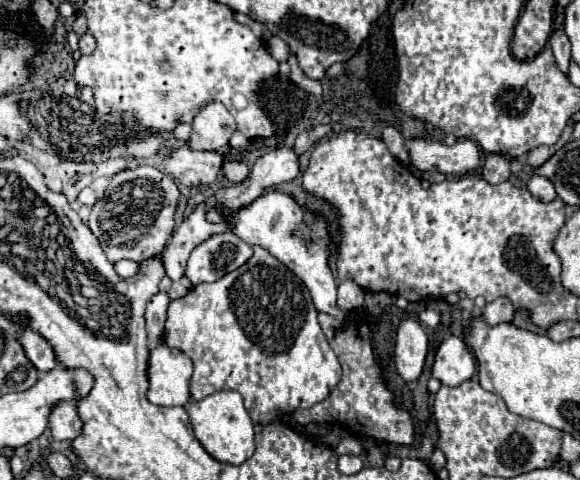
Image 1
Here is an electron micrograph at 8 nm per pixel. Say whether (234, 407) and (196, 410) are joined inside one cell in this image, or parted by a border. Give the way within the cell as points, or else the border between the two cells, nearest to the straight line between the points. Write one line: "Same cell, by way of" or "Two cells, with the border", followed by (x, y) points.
Same cell, by way of (217, 415), (196, 411)

